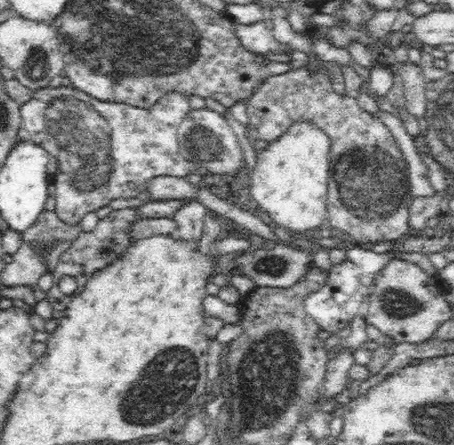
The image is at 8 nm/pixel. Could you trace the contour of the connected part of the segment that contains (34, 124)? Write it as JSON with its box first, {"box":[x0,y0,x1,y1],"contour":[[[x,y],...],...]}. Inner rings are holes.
{"box":[19,85,203,223],"contour":[[[48,85],[46,88],[38,89],[33,94],[33,99],[27,101],[19,108],[19,113],[22,119],[21,127],[25,128],[29,132],[29,137],[37,144],[41,144],[43,148],[49,150],[49,154],[56,157],[58,161],[57,176],[54,184],[56,188],[55,198],[55,210],[54,213],[66,223],[79,223],[81,217],[85,213],[96,212],[104,206],[109,206],[109,203],[115,199],[129,199],[137,198],[141,192],[147,191],[148,184],[151,179],[155,177],[162,177],[164,175],[172,175],[173,177],[186,177],[186,175],[193,175],[193,173],[203,172],[203,168],[197,163],[188,162],[180,152],[180,143],[178,138],[178,129],[184,119],[191,113],[192,108],[189,104],[189,99],[181,93],[167,93],[165,97],[161,97],[161,100],[157,101],[151,109],[144,110],[138,107],[130,107],[130,105],[123,105],[121,103],[105,103],[99,101],[73,86],[59,86],[53,87]]]}

